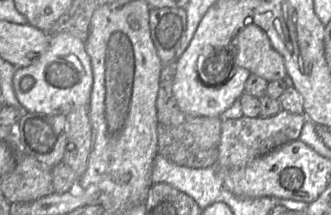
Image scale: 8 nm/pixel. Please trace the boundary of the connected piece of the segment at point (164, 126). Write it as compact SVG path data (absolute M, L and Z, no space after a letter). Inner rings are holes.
M176 63L165 64L159 78L156 99L157 152L170 162L188 168L217 166L222 120L214 116L193 116L183 112L174 98L172 86Z

